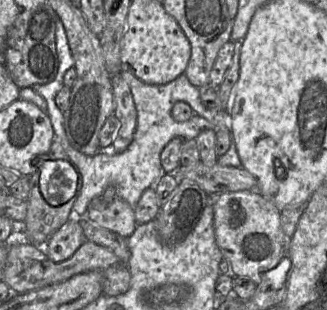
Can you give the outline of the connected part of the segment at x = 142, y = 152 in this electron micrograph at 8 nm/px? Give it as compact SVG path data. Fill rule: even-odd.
M121 70L119 73L133 96L137 110L137 124L134 137L128 148L115 153L111 149L100 149L94 155L86 155L73 149L63 135L54 136L71 164L78 172L78 189L73 197L72 215L83 218L92 199L98 197L108 187L115 189L116 196L132 207L141 192L153 187L163 174L160 165L160 151L164 144L174 137L195 139L205 129L228 129L230 116L222 109L208 109L200 99L199 88L193 86L184 74L178 75L166 84L147 84L131 73ZM183 101L192 108L194 115L187 121L176 122L171 116L174 103Z

